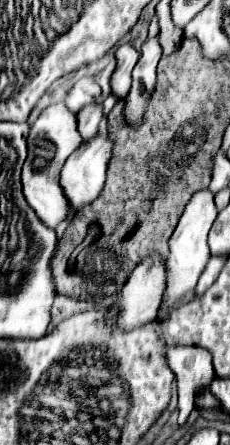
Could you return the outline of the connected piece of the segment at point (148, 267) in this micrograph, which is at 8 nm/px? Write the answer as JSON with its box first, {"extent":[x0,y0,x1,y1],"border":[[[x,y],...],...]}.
{"extent":[118,251,166,329],"border":[[[152,251],[130,273],[122,293],[118,297],[120,317],[118,323],[124,329],[140,327],[158,317],[166,289],[166,259]]]}

